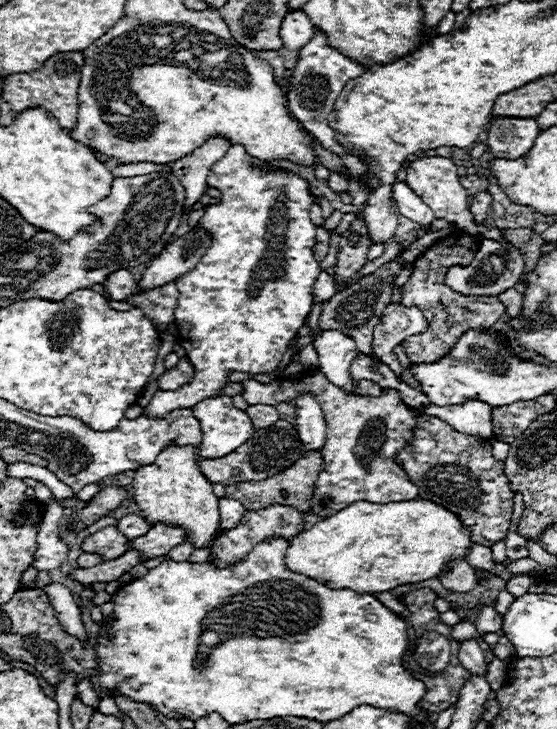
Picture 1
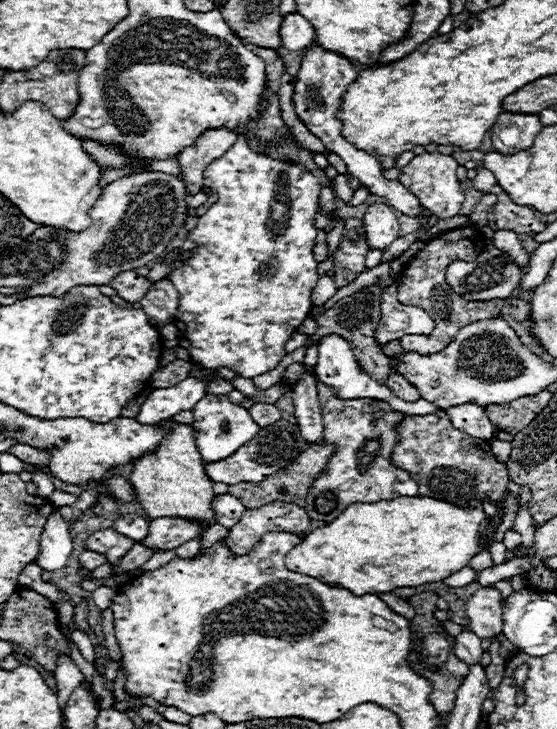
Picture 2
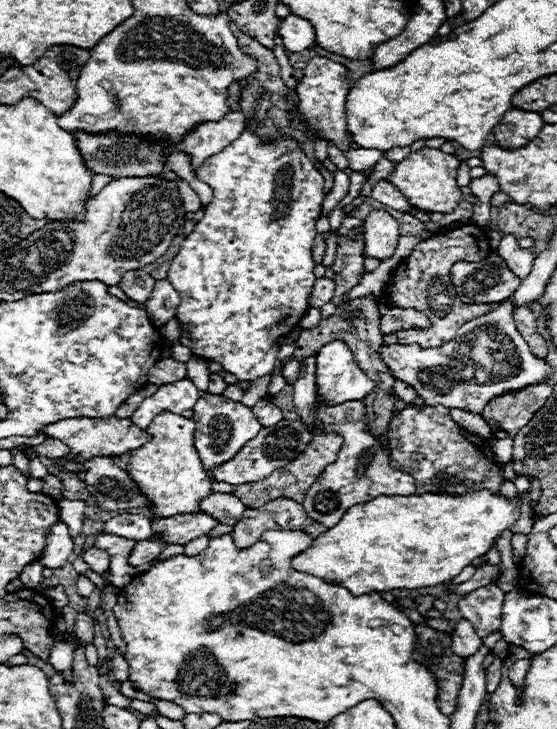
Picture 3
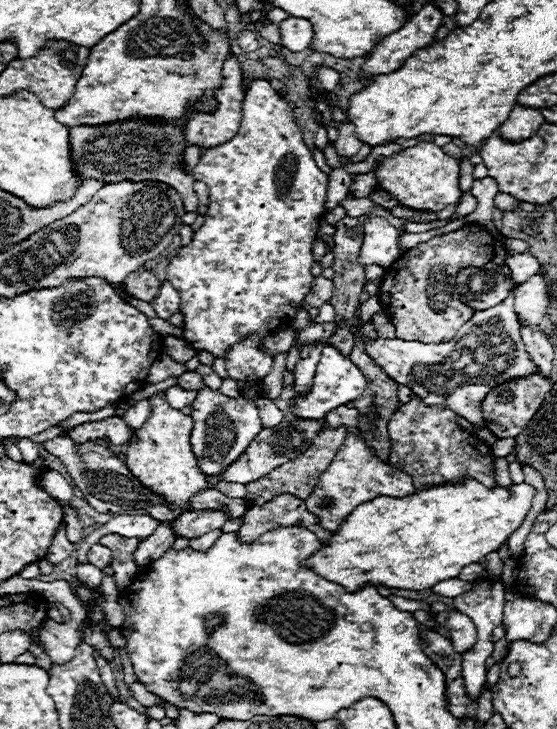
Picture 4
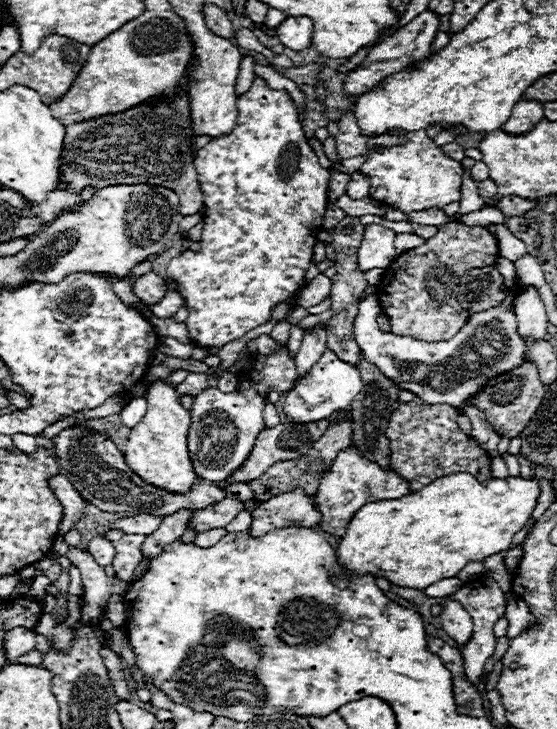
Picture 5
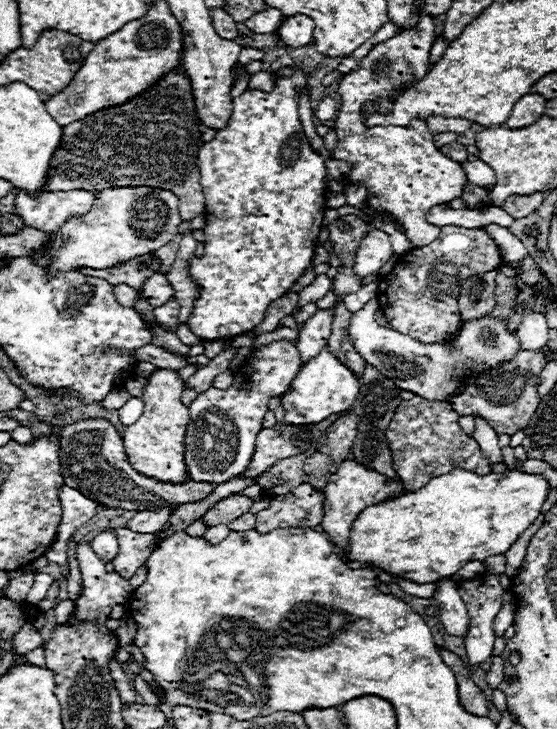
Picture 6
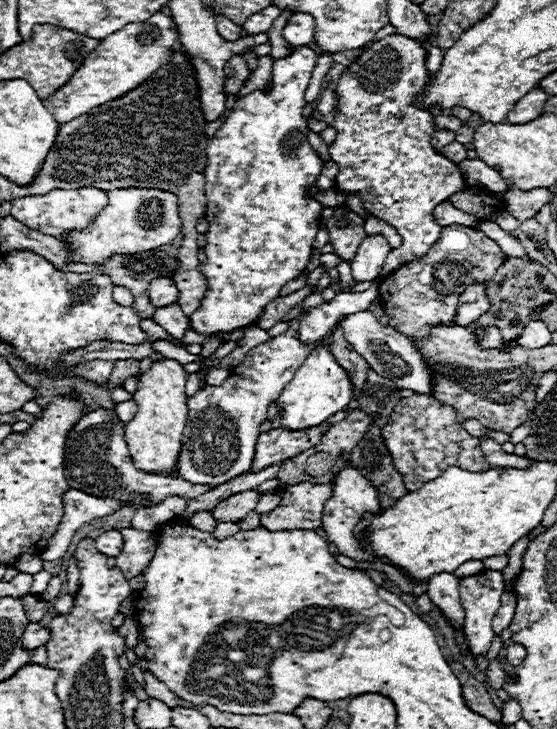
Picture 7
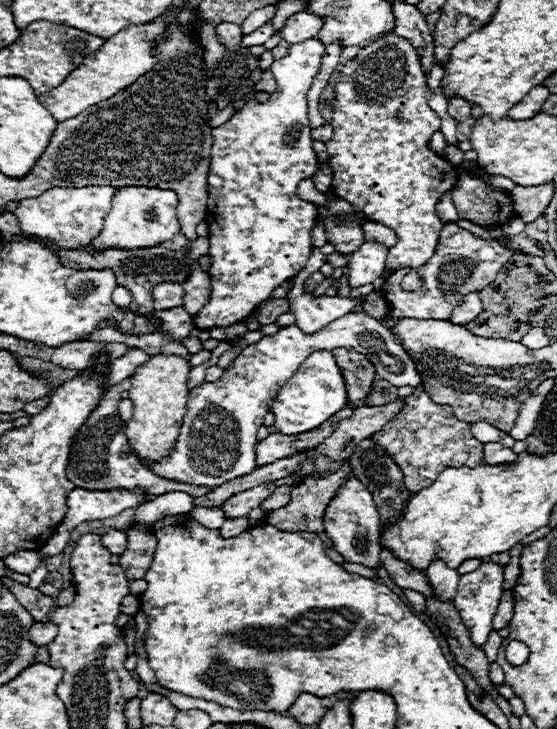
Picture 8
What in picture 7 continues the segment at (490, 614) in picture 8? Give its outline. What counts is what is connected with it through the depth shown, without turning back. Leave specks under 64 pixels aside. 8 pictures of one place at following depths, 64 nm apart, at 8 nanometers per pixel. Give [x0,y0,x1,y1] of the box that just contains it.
[460,570,504,656]

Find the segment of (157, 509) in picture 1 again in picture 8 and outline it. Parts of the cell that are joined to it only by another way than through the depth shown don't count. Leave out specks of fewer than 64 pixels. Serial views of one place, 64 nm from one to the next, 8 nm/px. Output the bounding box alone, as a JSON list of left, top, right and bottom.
[126,354,190,464]

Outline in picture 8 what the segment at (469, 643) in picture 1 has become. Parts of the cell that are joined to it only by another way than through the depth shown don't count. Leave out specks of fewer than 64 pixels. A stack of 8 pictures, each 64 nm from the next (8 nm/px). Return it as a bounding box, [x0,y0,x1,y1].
[428,560,460,602]

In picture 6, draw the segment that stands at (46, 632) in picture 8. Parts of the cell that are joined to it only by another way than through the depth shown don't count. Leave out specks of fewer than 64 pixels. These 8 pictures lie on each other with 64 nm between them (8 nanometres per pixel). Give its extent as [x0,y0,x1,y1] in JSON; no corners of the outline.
[12,624,42,654]

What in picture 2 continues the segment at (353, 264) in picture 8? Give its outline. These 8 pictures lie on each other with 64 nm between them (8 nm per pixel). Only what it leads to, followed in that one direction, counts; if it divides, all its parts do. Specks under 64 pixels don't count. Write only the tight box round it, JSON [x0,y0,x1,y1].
[364,202,398,250]

